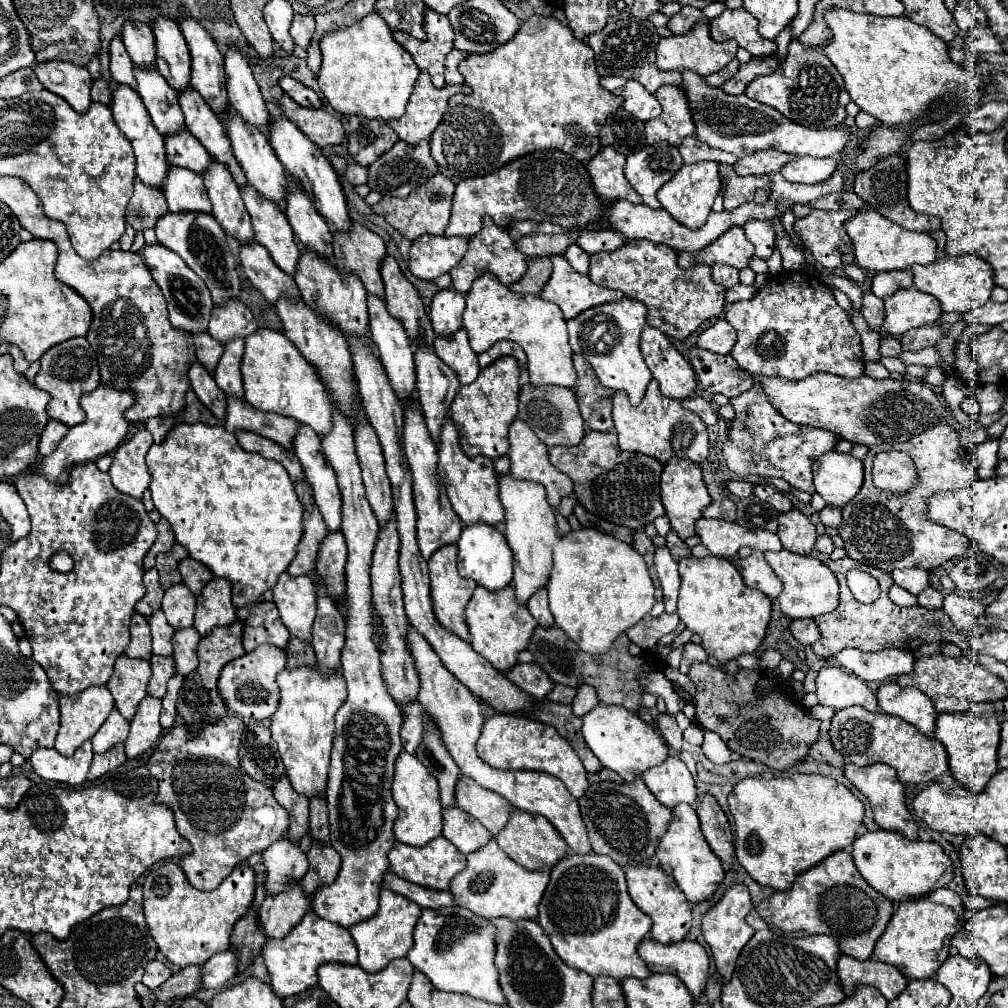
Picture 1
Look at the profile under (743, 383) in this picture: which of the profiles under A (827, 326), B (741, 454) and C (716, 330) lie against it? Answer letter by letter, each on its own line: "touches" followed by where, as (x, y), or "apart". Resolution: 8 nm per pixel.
A: touches (739, 365)
B: touches (743, 392)
C: touches (711, 351)

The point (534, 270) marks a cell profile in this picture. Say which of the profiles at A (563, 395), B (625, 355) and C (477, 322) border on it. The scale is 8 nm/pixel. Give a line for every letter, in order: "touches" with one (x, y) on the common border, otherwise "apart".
A: apart
B: apart
C: touches (522, 293)

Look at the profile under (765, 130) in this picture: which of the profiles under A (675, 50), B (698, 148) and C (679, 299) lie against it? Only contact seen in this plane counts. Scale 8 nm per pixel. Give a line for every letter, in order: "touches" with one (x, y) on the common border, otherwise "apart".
A: touches (694, 72)
B: touches (715, 148)
C: apart

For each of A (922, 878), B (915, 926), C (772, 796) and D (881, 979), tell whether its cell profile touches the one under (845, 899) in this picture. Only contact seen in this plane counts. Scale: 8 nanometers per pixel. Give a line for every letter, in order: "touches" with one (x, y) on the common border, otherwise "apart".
A: touches (867, 881)
B: touches (884, 931)
C: touches (811, 867)
D: touches (855, 958)

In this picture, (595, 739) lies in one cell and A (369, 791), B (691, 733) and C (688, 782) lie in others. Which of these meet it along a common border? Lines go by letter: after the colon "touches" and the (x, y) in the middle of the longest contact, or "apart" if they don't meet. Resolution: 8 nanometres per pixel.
A: apart
B: apart
C: touches (655, 766)

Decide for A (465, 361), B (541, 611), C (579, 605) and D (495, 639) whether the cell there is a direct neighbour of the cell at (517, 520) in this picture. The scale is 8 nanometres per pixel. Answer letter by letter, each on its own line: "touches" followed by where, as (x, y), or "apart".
A: apart
B: touches (534, 593)
C: touches (552, 560)
D: touches (516, 597)

